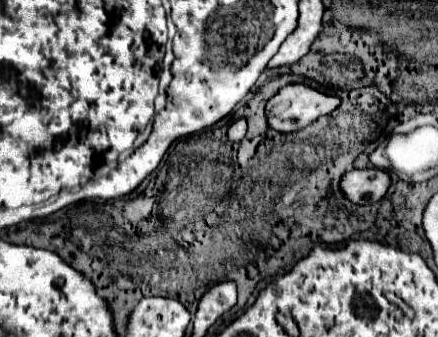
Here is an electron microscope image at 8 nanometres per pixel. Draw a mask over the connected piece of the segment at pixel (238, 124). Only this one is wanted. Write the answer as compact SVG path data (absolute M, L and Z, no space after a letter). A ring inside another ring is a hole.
M241 118L241 120L235 120L231 126L229 126L229 140L233 142L239 142L243 136L245 136L245 130L247 130L247 122Z

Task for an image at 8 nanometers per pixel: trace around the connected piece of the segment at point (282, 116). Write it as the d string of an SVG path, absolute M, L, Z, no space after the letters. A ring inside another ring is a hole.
M289 84L281 88L265 106L267 124L281 132L297 132L321 116L331 114L339 106L339 98L321 94L305 84Z

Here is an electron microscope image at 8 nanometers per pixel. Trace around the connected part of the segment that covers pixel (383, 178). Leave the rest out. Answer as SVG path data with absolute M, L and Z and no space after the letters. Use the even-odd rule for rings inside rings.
M377 168L349 170L341 176L341 190L355 204L375 204L389 188L389 174Z

